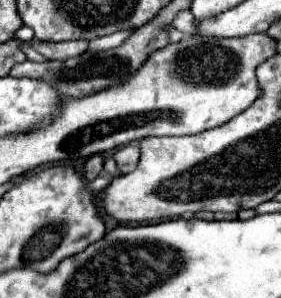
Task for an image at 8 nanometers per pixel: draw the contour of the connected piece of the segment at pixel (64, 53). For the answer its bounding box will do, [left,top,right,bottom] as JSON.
[42,40,88,60]

